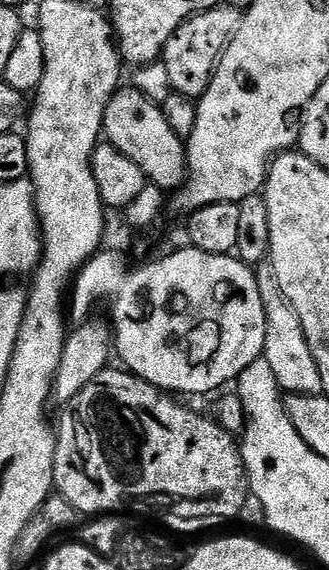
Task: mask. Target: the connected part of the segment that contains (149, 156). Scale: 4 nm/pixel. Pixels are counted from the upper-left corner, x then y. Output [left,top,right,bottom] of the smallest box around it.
[103,87,187,191]

